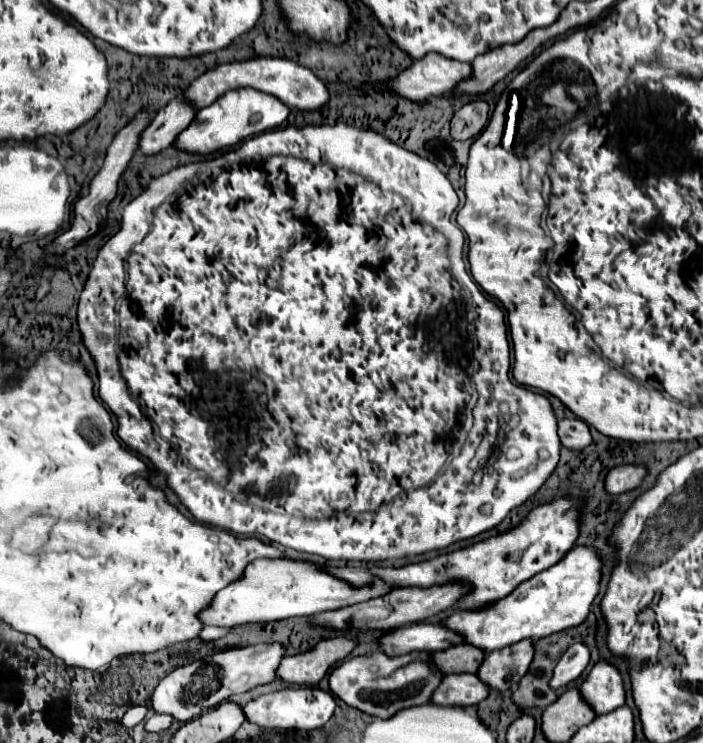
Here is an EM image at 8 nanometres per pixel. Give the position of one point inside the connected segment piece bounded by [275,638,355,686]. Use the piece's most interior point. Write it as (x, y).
(306, 669)

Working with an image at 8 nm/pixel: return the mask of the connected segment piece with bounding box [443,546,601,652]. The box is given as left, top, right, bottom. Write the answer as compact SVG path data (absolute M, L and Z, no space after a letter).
M577 546L569 550L563 560L555 566L535 574L533 578L521 582L507 598L493 602L481 610L465 610L453 612L443 620L443 626L451 626L451 630L461 630L467 644L475 648L483 648L485 652L493 652L525 638L539 640L549 634L579 626L591 612L591 604L599 592L601 578L601 558L593 548Z

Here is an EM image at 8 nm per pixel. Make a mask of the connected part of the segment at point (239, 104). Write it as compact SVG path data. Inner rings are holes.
M231 90L227 94L223 94L223 98L219 98L219 102L213 102L211 106L197 110L193 122L179 132L179 136L175 138L173 146L181 152L187 154L213 154L217 150L223 148L231 148L235 144L239 144L241 140L245 140L247 136L255 136L261 134L265 130L277 128L279 124L283 124L289 116L287 106L283 106L283 102L277 102L277 98L271 98L269 94L259 94L259 90Z

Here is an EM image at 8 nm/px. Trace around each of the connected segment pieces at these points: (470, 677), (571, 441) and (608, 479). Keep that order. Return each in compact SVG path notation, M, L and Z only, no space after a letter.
M449 674L443 678L431 702L439 706L473 706L487 698L489 688L475 674Z
M579 418L561 420L557 434L561 438L561 446L565 446L569 450L583 450L585 446L591 444L589 426Z
M617 466L607 472L605 476L605 492L621 494L633 490L641 484L647 470L643 466Z

